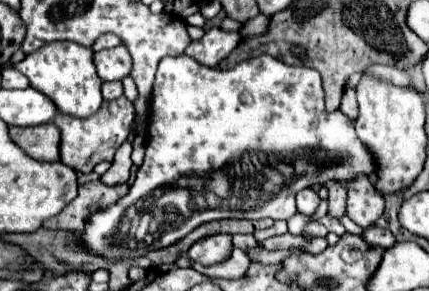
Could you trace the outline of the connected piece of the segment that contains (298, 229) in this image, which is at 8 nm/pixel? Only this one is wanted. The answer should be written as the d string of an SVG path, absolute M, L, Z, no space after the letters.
M296 213L296 215L288 221L288 231L290 231L292 235L298 235L298 237L304 237L306 241L310 241L310 239L304 235L304 227L310 223L310 219L312 219L312 217L306 217L306 215L302 215L302 213Z

